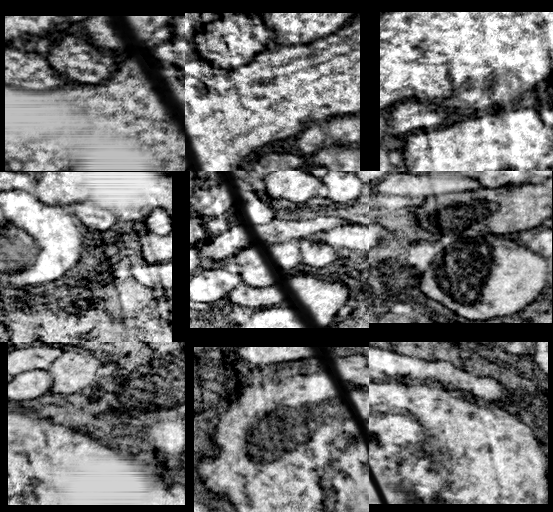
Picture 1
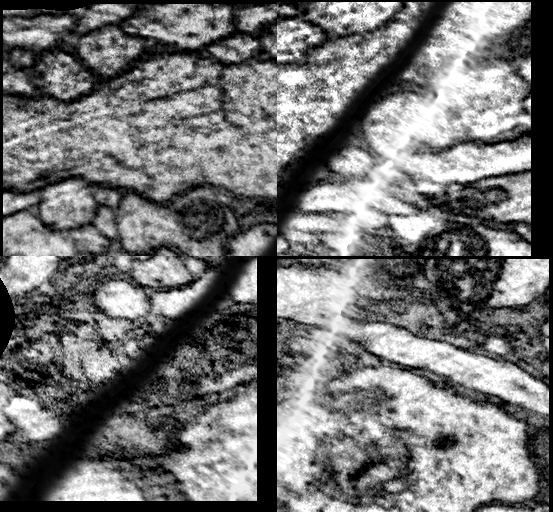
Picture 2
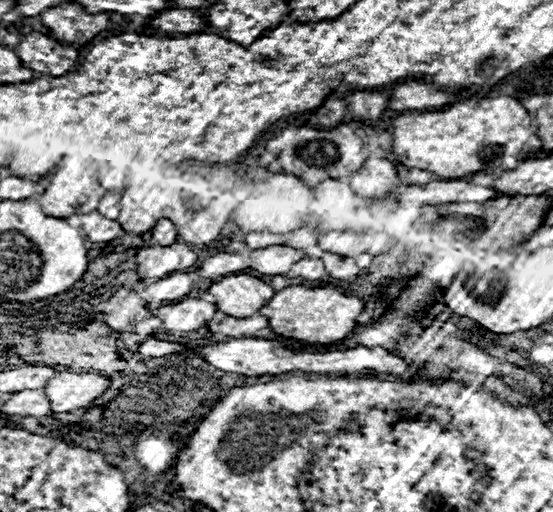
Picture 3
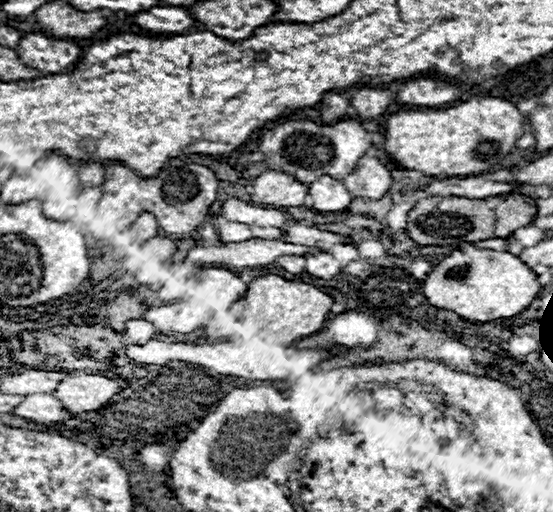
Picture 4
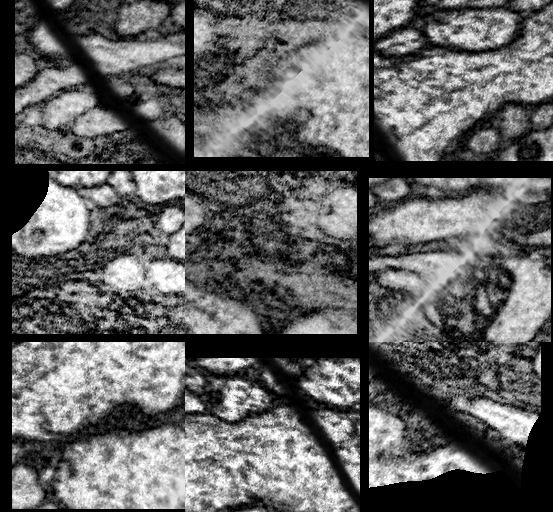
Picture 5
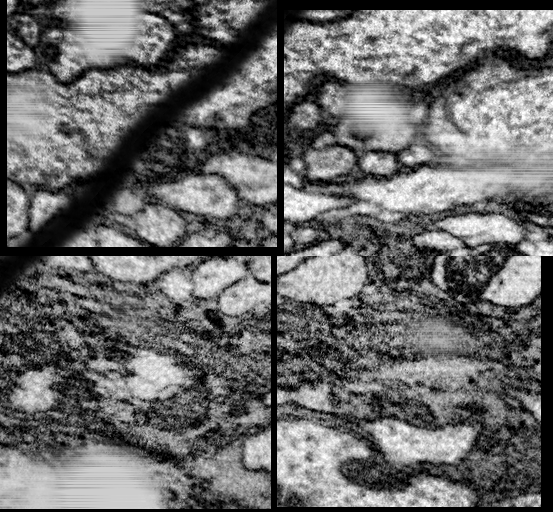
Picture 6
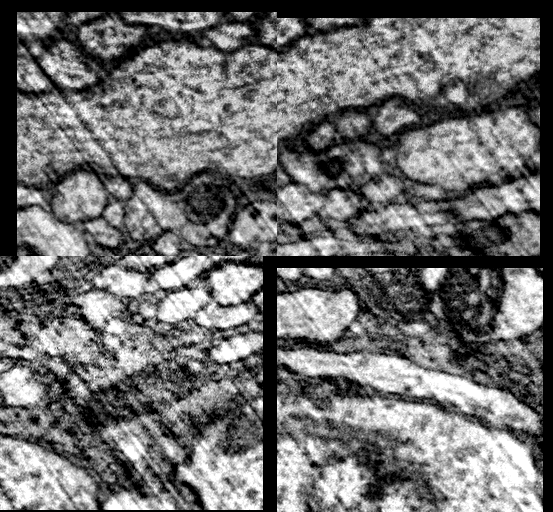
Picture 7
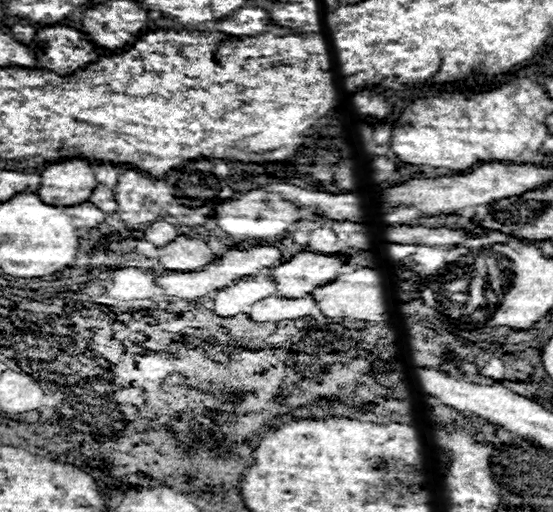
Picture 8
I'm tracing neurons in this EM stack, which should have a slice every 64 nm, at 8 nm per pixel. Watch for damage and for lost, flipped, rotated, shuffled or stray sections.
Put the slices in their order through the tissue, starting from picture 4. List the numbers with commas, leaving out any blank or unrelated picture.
4, 3, 1, 7, 2, 8, 5, 6

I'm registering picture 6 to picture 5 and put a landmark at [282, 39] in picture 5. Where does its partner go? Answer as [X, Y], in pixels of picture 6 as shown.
[245, 390]

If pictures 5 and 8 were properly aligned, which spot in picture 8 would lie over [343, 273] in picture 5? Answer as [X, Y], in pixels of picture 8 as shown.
[175, 453]

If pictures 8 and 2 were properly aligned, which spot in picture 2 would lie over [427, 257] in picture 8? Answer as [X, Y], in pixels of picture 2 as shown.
[413, 230]

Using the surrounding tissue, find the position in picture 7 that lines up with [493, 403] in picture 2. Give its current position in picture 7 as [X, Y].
[495, 432]

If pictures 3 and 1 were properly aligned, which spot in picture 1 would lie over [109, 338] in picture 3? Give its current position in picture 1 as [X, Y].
[109, 325]

